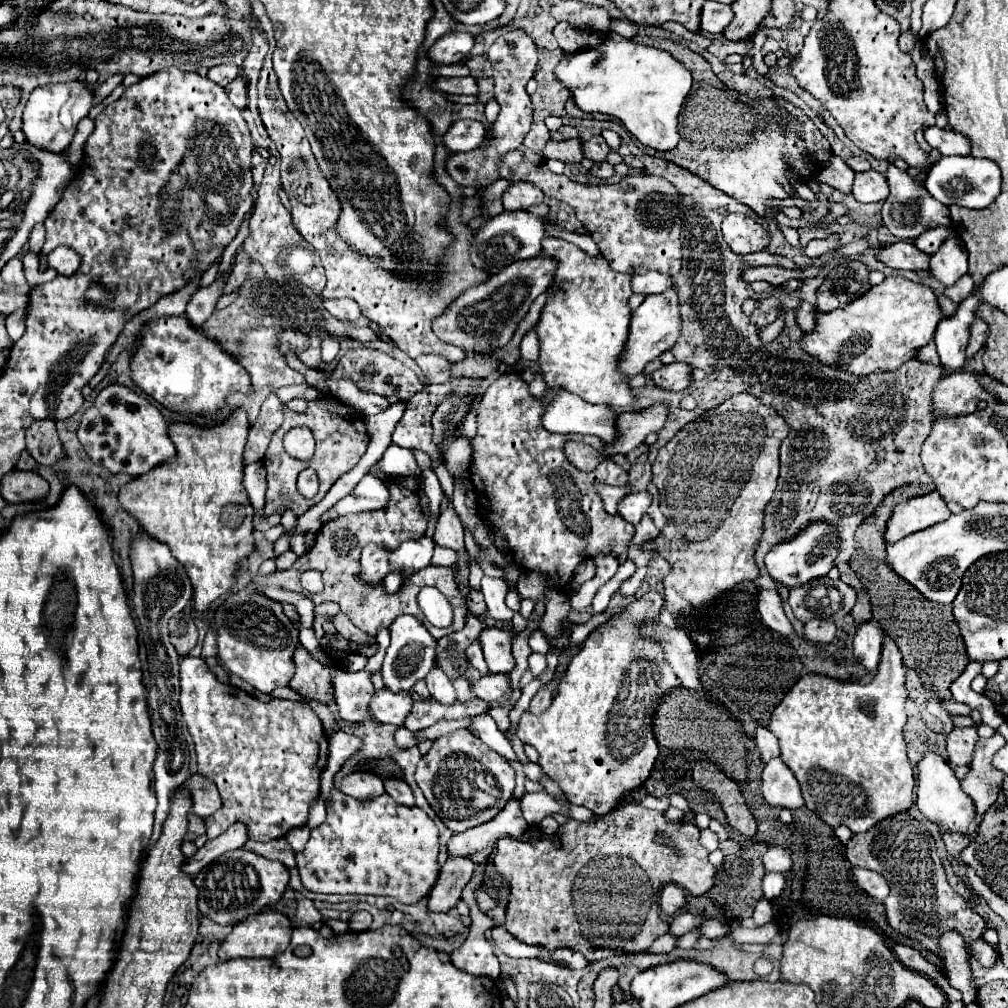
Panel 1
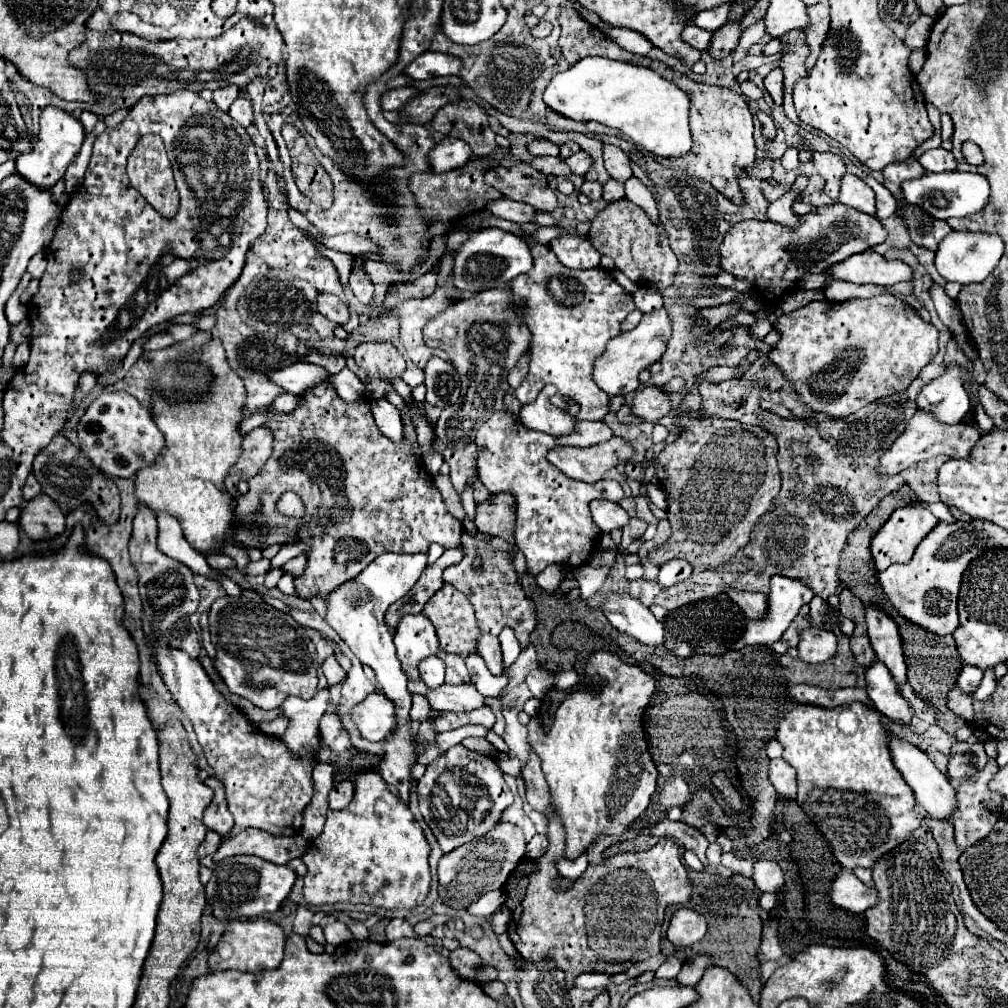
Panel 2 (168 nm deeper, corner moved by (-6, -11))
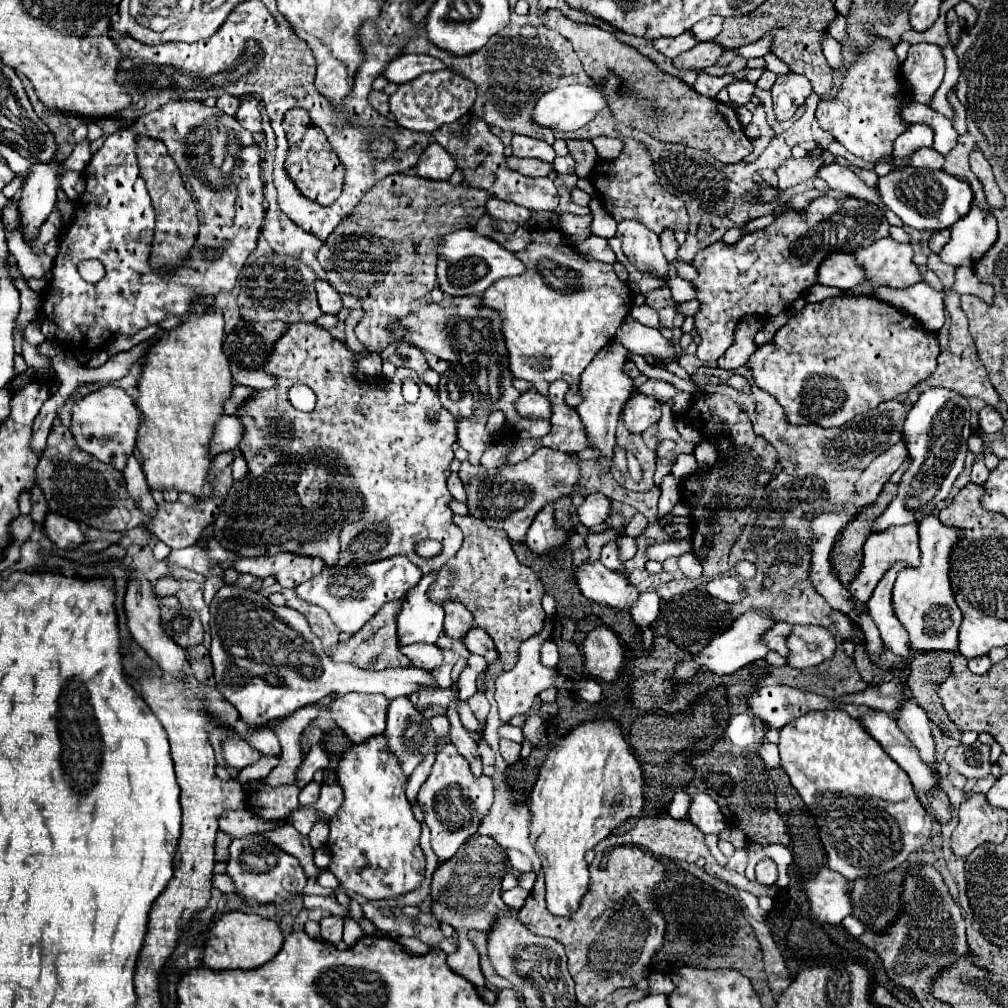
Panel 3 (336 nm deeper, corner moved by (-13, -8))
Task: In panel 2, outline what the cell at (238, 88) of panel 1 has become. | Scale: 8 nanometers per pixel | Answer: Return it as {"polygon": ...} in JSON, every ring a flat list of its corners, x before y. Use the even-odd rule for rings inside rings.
{"polygon":[[238,97,232,105,230,105,230,117,234,121,238,121,242,127,252,125,252,101,246,97]]}

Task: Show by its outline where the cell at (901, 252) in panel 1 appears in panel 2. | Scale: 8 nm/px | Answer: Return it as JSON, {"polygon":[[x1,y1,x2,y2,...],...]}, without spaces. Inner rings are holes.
{"polygon":[[872,249,856,253,846,261,830,267,830,273,834,279,850,281,856,285,894,285,912,279,912,267,908,263,900,259,886,259,884,255,878,255]]}

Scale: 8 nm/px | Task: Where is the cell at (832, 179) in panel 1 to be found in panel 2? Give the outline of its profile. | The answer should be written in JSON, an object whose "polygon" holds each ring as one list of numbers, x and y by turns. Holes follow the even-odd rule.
{"polygon":[[832,203,820,207,816,213,802,215,802,225,798,231,790,231,784,225,772,221,740,221,726,233,720,245,720,255,728,273,736,275,738,279,748,279,760,289,772,287,774,295,766,297,774,305,782,295,794,289,802,275,828,271,832,265,844,261,846,257,884,243,884,239,886,229,876,217,850,209,844,203]]}

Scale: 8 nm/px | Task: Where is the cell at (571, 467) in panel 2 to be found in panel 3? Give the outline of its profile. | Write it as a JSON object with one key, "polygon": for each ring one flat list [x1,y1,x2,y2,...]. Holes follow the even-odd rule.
{"polygon":[[541,448,523,462,491,470,485,470,483,466,473,466,465,460,461,462,459,478,467,490,465,504,469,508,469,514,473,518,483,520,483,524,487,526,503,528,513,542,523,542,537,512,561,496,572,497,572,502,576,505,576,513,571,516,575,533,581,534,585,539,591,534,589,528,579,522,577,514,577,508,583,503,584,498,573,490,575,482,579,480,579,468,575,456,551,448]]}

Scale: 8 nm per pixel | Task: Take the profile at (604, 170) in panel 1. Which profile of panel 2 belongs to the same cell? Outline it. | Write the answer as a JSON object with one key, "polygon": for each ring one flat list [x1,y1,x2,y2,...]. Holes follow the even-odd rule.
{"polygon":[[584,181,584,185,580,187,582,193,586,193,592,201,600,201,602,199,602,183,596,181]]}

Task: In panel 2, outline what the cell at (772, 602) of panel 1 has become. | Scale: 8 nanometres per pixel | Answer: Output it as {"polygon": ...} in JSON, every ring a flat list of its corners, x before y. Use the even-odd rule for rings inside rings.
{"polygon":[[730,589,728,597,732,597,732,601,740,605,740,609,746,613,748,619,760,619,764,617,768,609,768,595,764,593,748,593,748,591]]}

